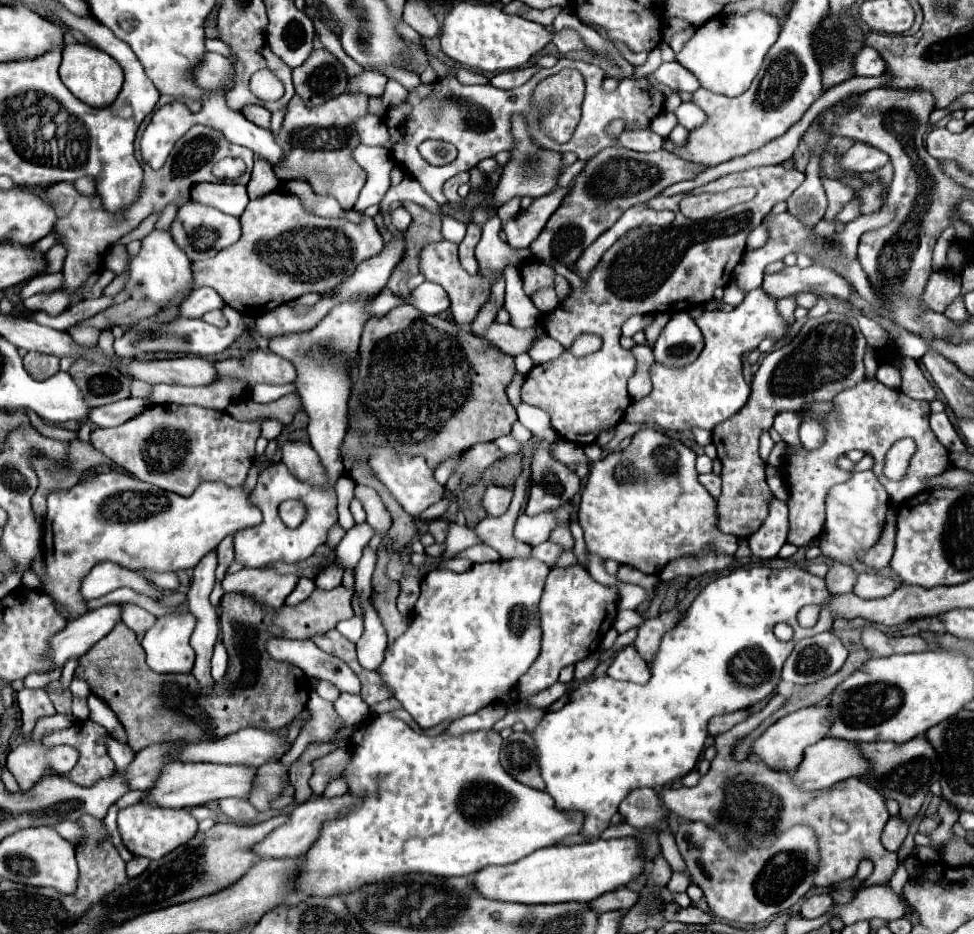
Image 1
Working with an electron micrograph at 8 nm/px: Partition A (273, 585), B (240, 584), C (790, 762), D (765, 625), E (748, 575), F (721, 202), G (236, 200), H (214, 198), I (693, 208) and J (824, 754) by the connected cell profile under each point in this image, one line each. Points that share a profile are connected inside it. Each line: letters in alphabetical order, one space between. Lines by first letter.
A B
C
D E
F I
G H
J

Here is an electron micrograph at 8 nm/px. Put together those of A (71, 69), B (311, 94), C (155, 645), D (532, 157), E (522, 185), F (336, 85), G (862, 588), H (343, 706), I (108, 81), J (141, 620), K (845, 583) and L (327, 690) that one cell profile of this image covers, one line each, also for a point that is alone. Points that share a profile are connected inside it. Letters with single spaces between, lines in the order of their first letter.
A I
B F
C
D E
G
H
J
K
L

